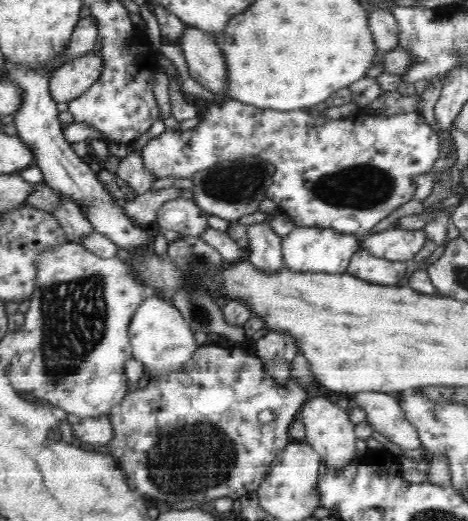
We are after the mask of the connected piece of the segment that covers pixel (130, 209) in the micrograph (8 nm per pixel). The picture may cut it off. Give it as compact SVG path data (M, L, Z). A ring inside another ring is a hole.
M169 187L166 189L158 189L157 191L150 188L148 192L144 192L142 196L136 196L133 200L127 199L125 203L116 200L116 203L126 211L126 215L128 215L132 221L133 218L135 218L136 224L150 224L157 220L160 208L162 208L166 202L178 200L178 198L180 198L179 188Z

